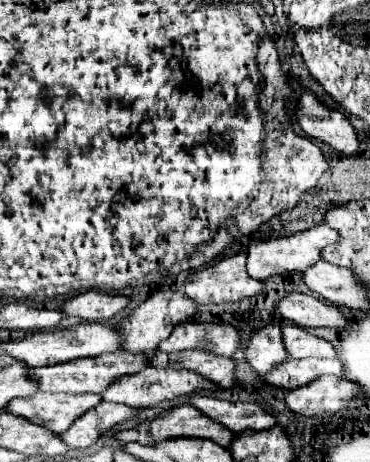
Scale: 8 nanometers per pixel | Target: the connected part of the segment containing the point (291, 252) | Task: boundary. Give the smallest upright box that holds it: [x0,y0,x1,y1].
[247,224,339,280]

